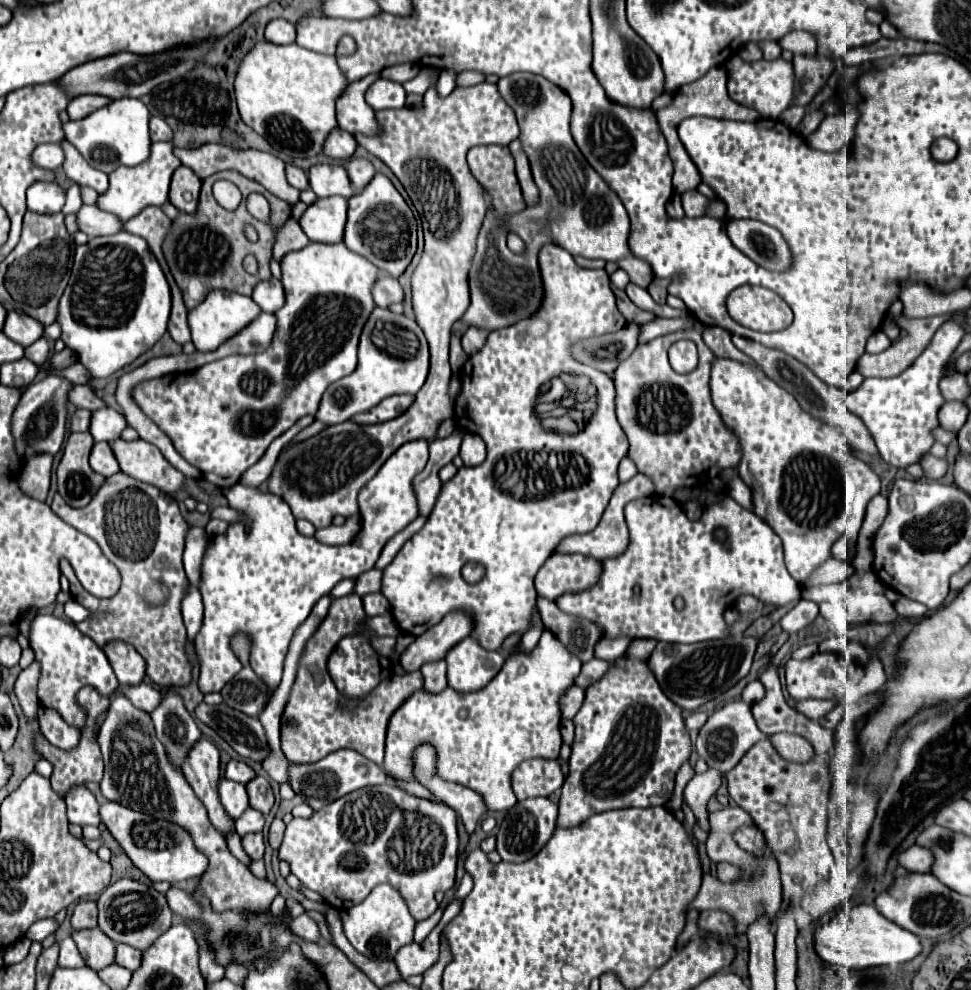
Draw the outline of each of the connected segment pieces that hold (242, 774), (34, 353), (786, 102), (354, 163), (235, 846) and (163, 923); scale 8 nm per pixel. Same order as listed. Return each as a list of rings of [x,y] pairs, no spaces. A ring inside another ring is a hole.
[[[231,760],[231,762],[227,764],[227,768],[225,768],[225,776],[227,776],[229,780],[233,780],[233,782],[247,784],[247,782],[253,780],[257,774],[255,774],[255,770],[253,770],[249,764],[245,764],[243,760]]]
[[[41,338],[41,340],[33,342],[31,346],[27,346],[25,348],[25,358],[33,360],[37,366],[45,364],[49,360],[49,342],[45,338]]]
[[[733,56],[725,68],[729,72],[729,96],[739,104],[757,110],[763,118],[779,118],[795,100],[795,70],[793,64],[783,58],[743,62],[739,56]]]
[[[353,158],[353,160],[349,160],[345,164],[345,168],[347,168],[351,184],[353,184],[353,188],[357,192],[361,192],[361,188],[365,188],[373,180],[373,176],[375,176],[373,164],[369,160],[365,160],[365,158]]]
[[[233,834],[233,836],[229,836],[227,838],[227,846],[230,852],[243,864],[249,866],[252,859],[246,854],[243,850],[241,844],[241,837],[238,834]]]
[[[117,880],[99,896],[99,928],[117,944],[129,944],[139,950],[147,950],[163,932],[171,928],[173,912],[165,900],[165,894],[137,882]]]

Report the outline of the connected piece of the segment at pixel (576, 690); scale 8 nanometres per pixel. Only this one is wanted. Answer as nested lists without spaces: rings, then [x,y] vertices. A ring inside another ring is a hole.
[[[573,686],[561,698],[561,714],[563,714],[563,718],[573,718],[579,712],[579,708],[583,706],[583,700],[585,700],[585,690],[579,688],[579,686]]]

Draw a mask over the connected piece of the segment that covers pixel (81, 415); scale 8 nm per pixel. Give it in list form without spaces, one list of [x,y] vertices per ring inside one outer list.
[[[77,410],[71,418],[71,432],[89,432],[91,412],[89,410]]]

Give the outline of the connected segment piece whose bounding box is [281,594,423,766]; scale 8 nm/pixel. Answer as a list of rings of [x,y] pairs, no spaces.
[[[349,594],[343,598],[335,598],[331,602],[327,618],[321,622],[313,640],[309,640],[305,648],[305,656],[301,658],[301,668],[297,672],[297,680],[293,684],[293,696],[285,706],[285,720],[281,724],[281,748],[289,762],[293,764],[315,764],[327,754],[339,748],[351,748],[375,764],[383,764],[383,748],[385,748],[385,730],[391,712],[401,706],[401,700],[413,688],[423,688],[423,674],[413,672],[405,676],[393,676],[381,682],[369,698],[365,700],[349,700],[341,696],[327,676],[327,658],[335,644],[347,636],[357,632],[357,626],[365,620],[361,596]]]

